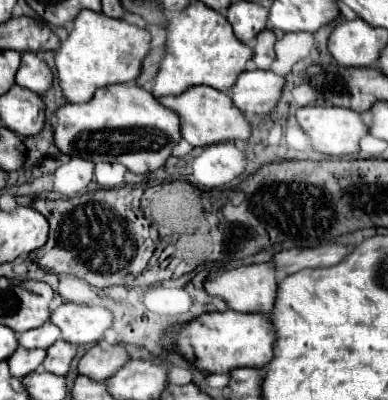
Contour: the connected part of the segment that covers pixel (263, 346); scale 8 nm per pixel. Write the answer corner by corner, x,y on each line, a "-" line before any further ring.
214,311
192,321
178,333
178,349
198,369
206,373
230,373
238,367
266,367
274,357
274,325
270,317
260,313
236,313
236,311

